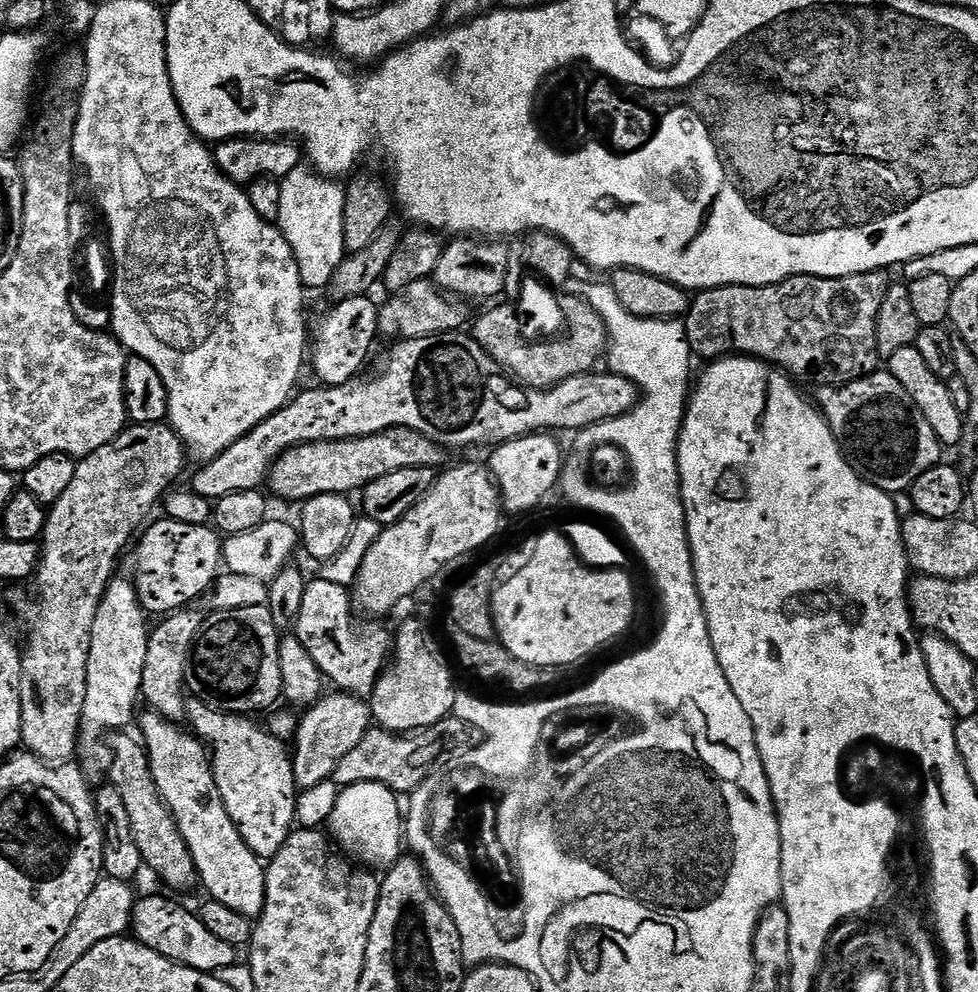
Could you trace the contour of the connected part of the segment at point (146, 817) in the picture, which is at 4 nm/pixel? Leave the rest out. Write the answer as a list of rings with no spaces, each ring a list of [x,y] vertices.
[[[121,730],[109,735],[106,745],[112,751],[112,761],[108,764],[108,776],[111,787],[118,790],[118,798],[126,805],[126,814],[130,817],[130,830],[134,834],[134,842],[138,842],[138,850],[142,854],[144,864],[152,872],[160,875],[164,884],[172,888],[197,887],[198,877],[194,858],[190,858],[190,850],[182,838],[172,817],[172,811],[164,805],[158,786],[154,782],[154,774],[150,770],[148,749],[139,739],[127,736],[127,731]]]

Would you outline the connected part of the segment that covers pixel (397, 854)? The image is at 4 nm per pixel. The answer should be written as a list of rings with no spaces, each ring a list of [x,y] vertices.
[[[362,782],[340,788],[338,802],[334,802],[334,810],[326,821],[331,839],[365,869],[387,870],[393,867],[402,856],[402,808],[400,812],[400,804],[396,800],[399,800],[397,793],[378,782]]]

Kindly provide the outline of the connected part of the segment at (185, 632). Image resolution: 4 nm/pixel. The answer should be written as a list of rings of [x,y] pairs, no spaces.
[[[181,610],[163,617],[160,625],[153,627],[148,634],[146,666],[142,670],[140,695],[149,709],[155,710],[167,720],[180,722],[186,716],[186,670],[188,658],[192,655],[192,645],[200,634],[205,613]]]

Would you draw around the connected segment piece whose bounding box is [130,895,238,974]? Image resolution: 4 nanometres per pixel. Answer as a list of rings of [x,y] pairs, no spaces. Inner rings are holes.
[[[143,896],[132,908],[131,935],[137,942],[150,950],[162,954],[175,964],[185,964],[199,972],[215,973],[226,970],[238,962],[237,945],[222,942],[222,938],[214,938],[206,926],[202,926],[199,915],[188,908],[183,908],[176,900],[167,900],[164,896]]]

